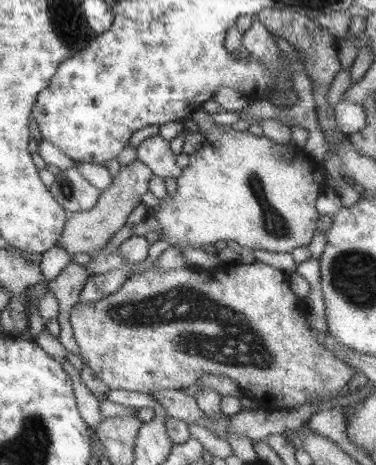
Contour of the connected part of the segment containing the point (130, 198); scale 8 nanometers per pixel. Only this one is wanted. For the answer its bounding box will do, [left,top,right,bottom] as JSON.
[57,160,154,257]

